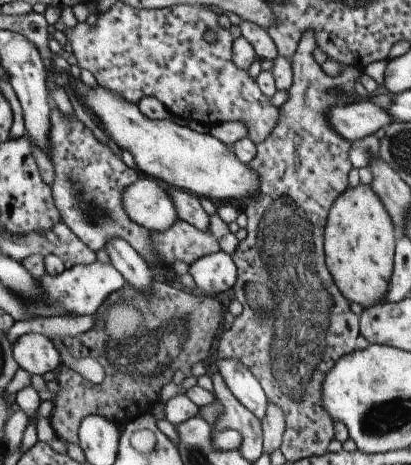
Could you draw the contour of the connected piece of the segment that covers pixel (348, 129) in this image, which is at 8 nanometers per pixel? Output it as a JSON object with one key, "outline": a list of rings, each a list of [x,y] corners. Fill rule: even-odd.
{"outline":[[[371,100],[355,101],[349,105],[330,108],[328,122],[343,139],[352,142],[391,124],[392,117],[385,108],[377,106]]]}

